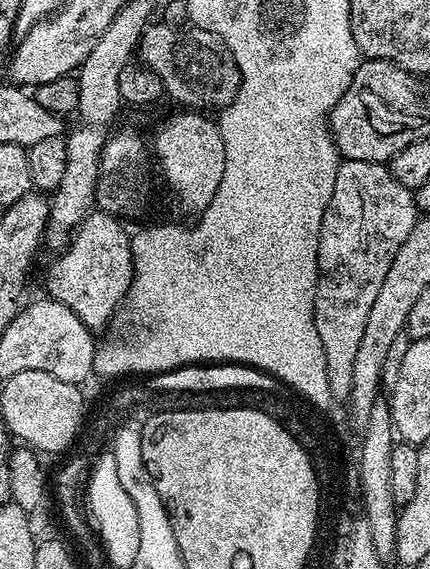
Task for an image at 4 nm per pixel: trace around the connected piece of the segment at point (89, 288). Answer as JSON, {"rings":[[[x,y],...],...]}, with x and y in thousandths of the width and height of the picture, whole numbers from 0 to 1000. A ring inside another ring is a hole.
{"rings":[[[251,373],[207,374],[177,397],[142,443],[151,445],[114,469],[102,487],[109,520],[163,540],[163,547],[191,561],[195,573],[216,582],[240,580],[272,555],[307,496],[307,425],[300,411],[288,411],[286,399],[270,388],[277,387]]]}

